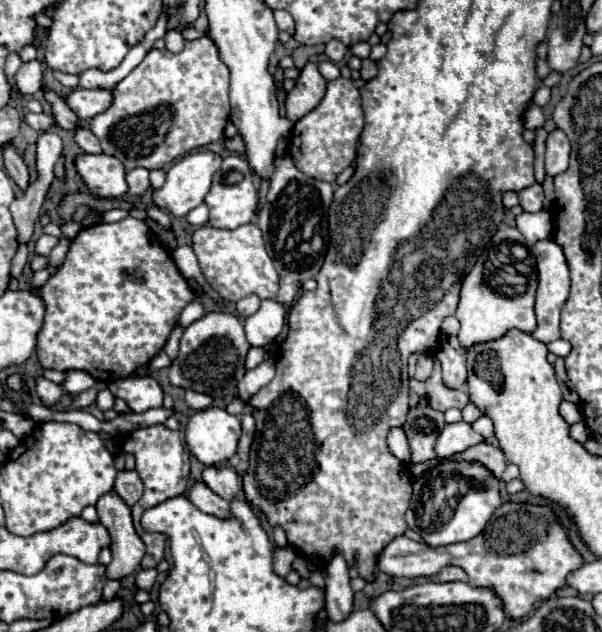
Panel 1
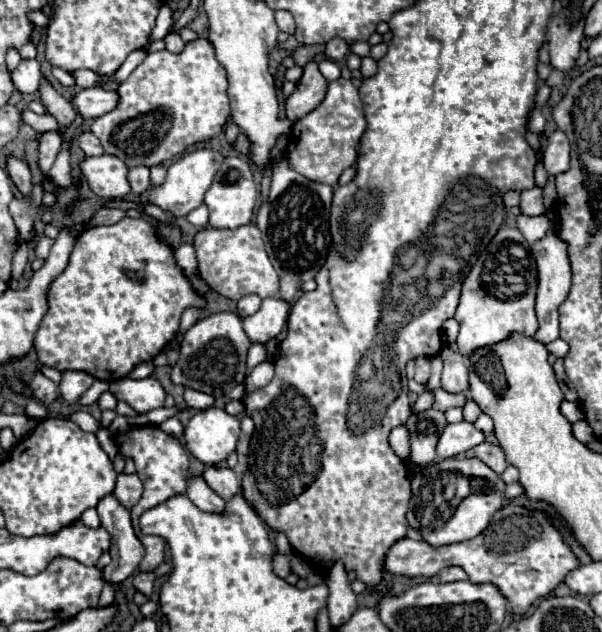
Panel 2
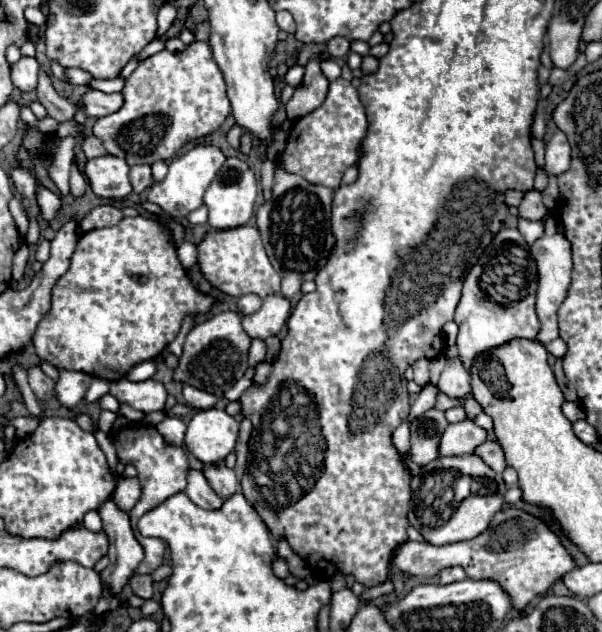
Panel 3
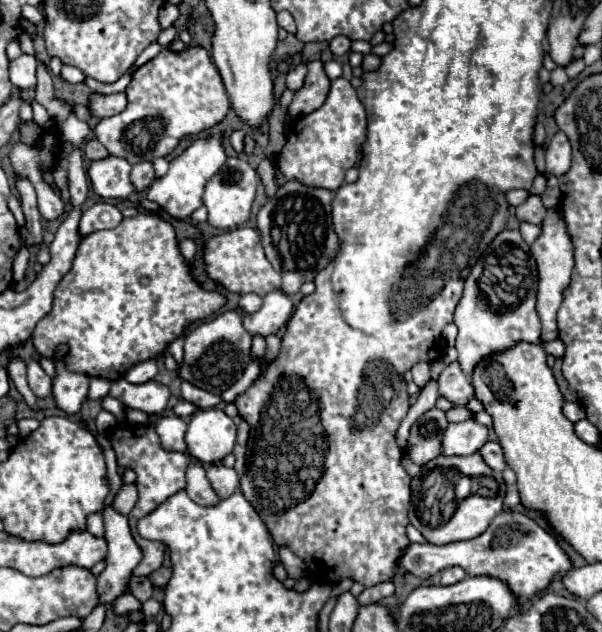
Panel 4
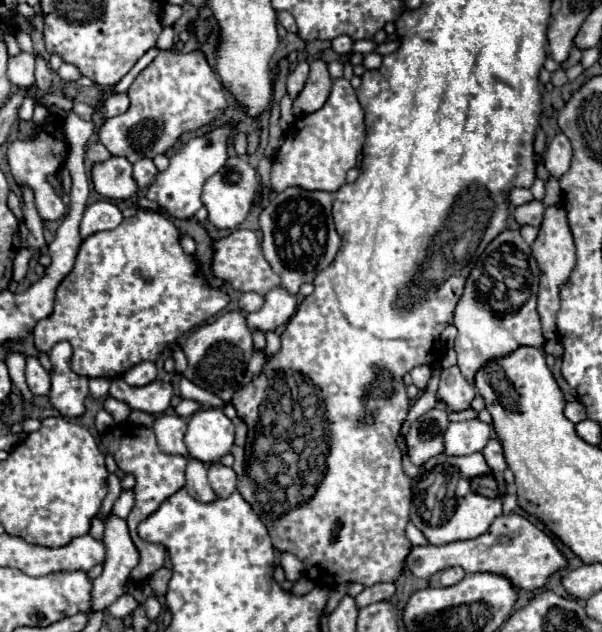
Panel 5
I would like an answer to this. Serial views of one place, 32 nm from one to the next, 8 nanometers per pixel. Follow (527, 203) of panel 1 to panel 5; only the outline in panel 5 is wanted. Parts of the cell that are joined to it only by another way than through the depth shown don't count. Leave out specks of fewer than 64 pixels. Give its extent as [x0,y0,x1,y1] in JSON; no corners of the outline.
[514,200,544,228]

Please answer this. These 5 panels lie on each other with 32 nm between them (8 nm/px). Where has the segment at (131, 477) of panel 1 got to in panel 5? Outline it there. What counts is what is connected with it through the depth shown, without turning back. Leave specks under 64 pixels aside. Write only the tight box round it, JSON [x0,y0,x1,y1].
[112,490,134,518]

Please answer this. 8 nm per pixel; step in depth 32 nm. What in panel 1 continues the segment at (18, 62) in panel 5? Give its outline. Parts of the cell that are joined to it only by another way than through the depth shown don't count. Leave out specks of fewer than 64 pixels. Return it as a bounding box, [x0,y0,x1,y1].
[16,60,42,94]

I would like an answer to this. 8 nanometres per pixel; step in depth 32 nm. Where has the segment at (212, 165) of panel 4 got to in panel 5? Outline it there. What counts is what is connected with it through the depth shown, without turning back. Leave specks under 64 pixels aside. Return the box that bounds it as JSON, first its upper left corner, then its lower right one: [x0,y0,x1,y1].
[146,124,236,218]

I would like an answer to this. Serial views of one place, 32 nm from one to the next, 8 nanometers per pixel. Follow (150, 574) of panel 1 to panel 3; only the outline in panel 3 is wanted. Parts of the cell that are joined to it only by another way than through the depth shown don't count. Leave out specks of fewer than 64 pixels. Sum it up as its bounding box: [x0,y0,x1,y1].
[130,575,153,600]

